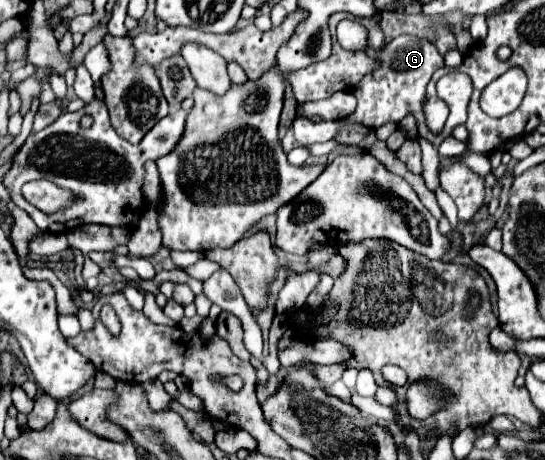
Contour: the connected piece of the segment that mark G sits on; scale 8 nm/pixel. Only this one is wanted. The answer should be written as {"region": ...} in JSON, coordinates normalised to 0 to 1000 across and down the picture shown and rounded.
{"region":[[[732,78],[725,87],[717,87],[710,96],[710,104],[695,117],[699,126],[699,152],[684,157],[681,165],[670,165],[655,191],[651,191],[651,209],[659,213],[655,239],[644,248],[644,265],[659,265],[666,274],[673,274],[677,283],[695,278],[706,265],[732,265],[743,248],[758,243],[765,257],[765,274],[769,274],[769,296],[783,300],[787,309],[794,309],[798,317],[809,313],[813,300],[828,296],[831,274],[839,270],[853,270],[857,261],[857,226],[861,222],[846,222],[842,235],[824,239],[828,252],[835,257],[820,257],[813,283],[806,291],[791,287],[780,270],[780,248],[776,248],[776,226],[780,226],[780,187],[787,178],[787,165],[794,165],[794,157],[802,148],[813,143],[813,122],[802,113],[802,104],[783,87],[783,83],[758,83],[758,78]]]}

